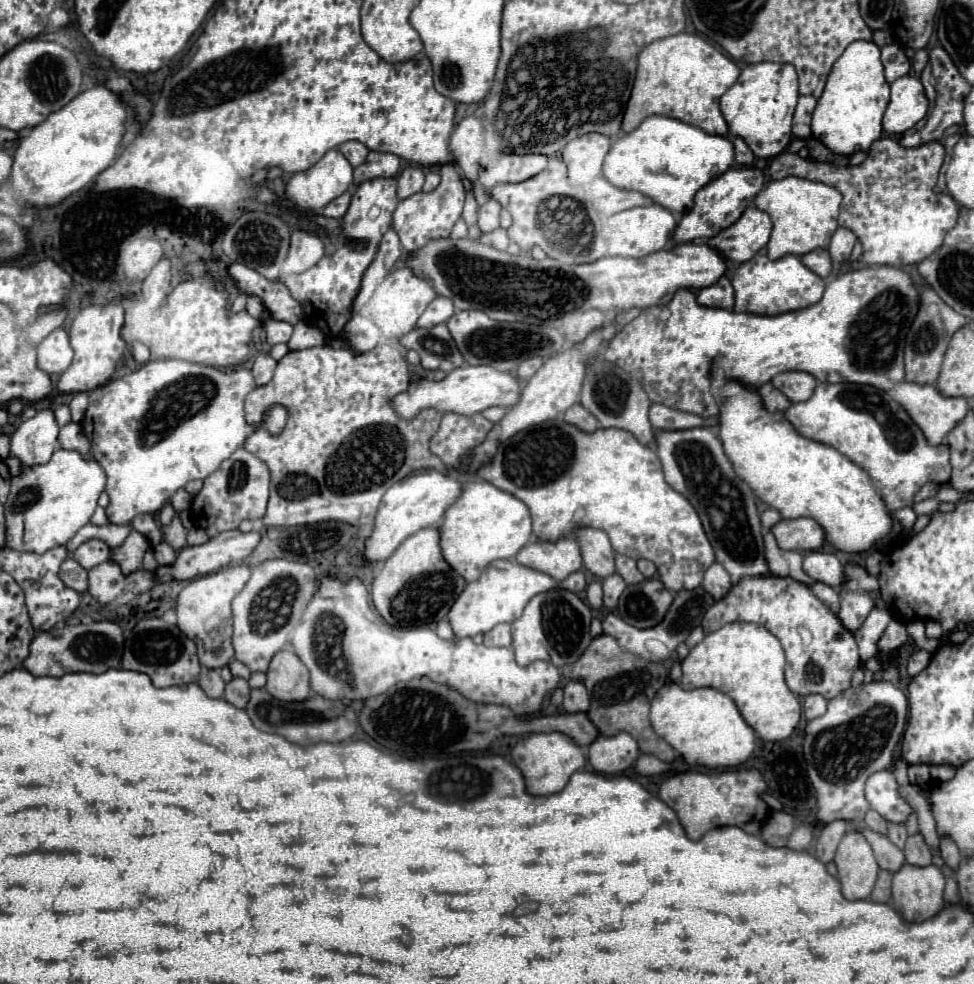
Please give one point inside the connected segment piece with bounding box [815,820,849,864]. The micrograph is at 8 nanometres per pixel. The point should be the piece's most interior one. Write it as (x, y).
(829, 838)

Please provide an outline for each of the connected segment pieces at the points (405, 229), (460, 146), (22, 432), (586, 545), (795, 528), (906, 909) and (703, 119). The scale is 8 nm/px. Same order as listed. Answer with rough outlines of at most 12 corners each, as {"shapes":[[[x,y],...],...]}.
{"shapes":[[[451,164],[441,184],[397,204],[393,230],[413,254],[447,238],[465,188]],[[463,118],[449,142],[459,170],[473,182],[479,204],[489,200],[477,182],[483,122]],[[51,410],[19,424],[11,456],[23,466],[49,462],[59,448]],[[595,528],[575,530],[585,568],[615,574],[609,536]],[[811,518],[779,520],[779,548],[817,550],[823,528]],[[937,866],[893,874],[893,908],[905,922],[943,910]],[[697,34],[651,42],[621,130],[661,114],[725,136],[739,66]]]}

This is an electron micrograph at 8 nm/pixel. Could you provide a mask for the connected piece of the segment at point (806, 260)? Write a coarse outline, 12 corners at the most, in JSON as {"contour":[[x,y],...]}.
{"contour":[[813,250],[801,260],[821,278],[831,274],[827,250]]}

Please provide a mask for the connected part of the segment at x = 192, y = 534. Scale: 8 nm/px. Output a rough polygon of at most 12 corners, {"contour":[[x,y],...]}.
{"contour":[[191,528],[187,544],[205,544],[209,540],[207,532],[201,528]]}

